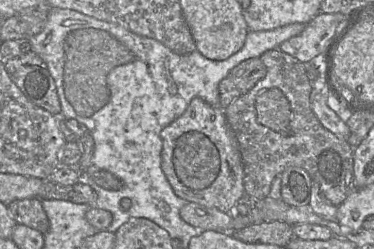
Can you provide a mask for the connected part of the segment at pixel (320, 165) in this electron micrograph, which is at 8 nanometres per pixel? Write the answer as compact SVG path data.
M272 49L264 52L260 57L266 68L265 76L259 80L248 92L232 101L223 109L227 123L236 139L244 167L245 193L257 200L265 199L271 189L274 178L290 167L300 167L307 171L316 181L322 194L333 205L339 206L354 190L353 147L319 122L310 106L312 82L310 66L301 63L295 57Z

